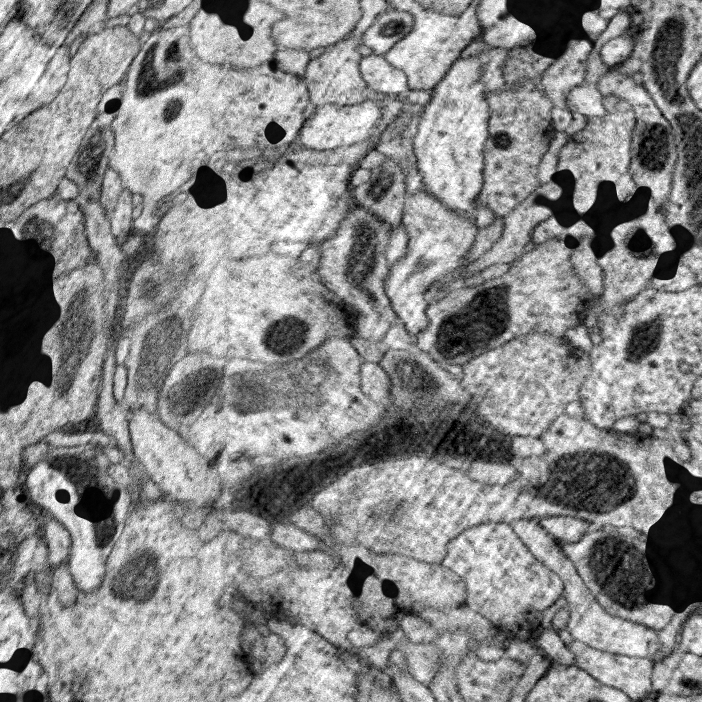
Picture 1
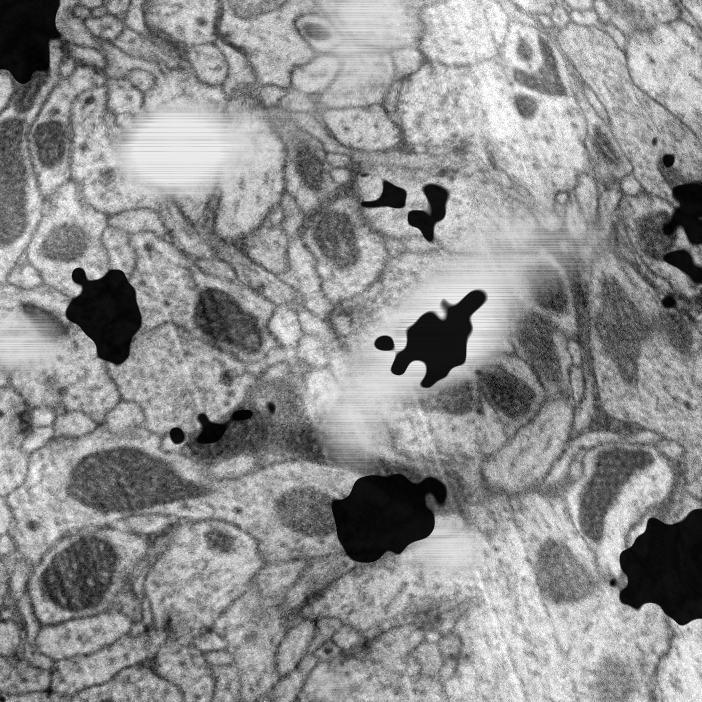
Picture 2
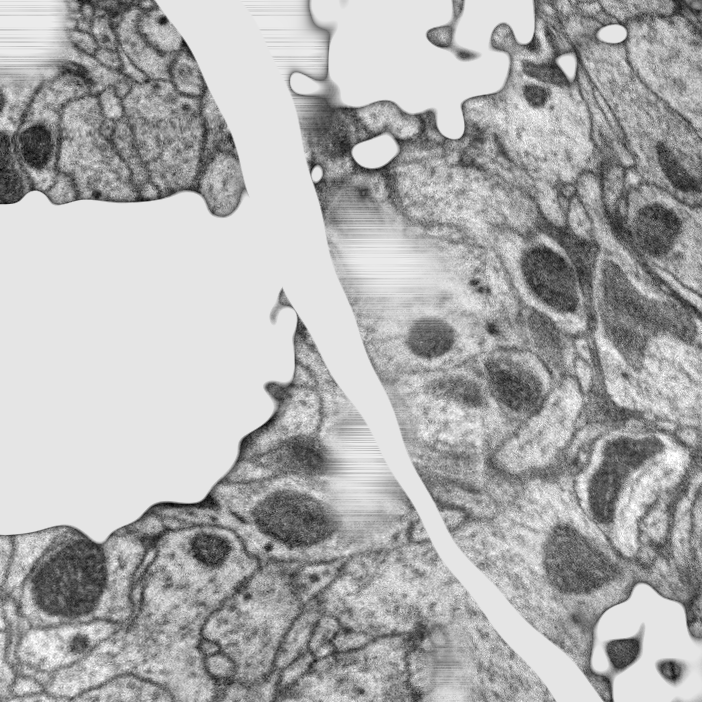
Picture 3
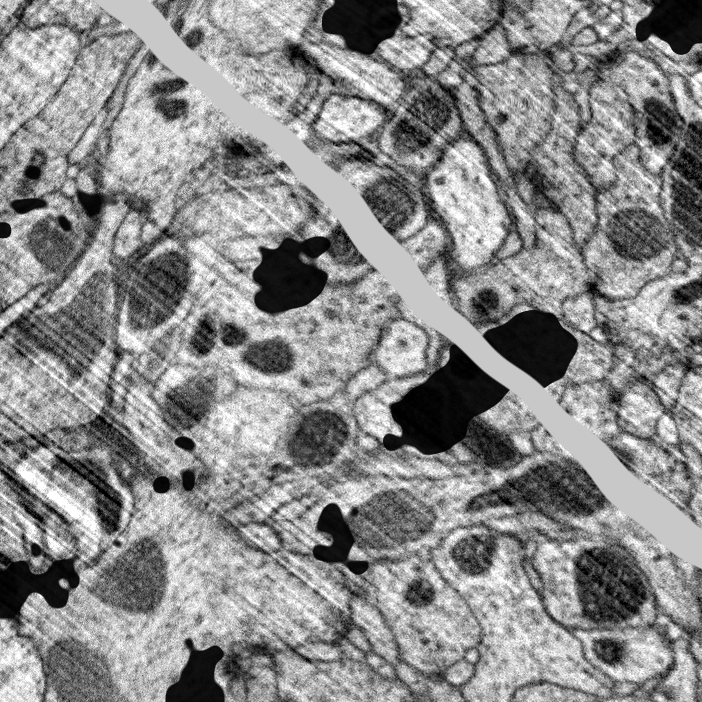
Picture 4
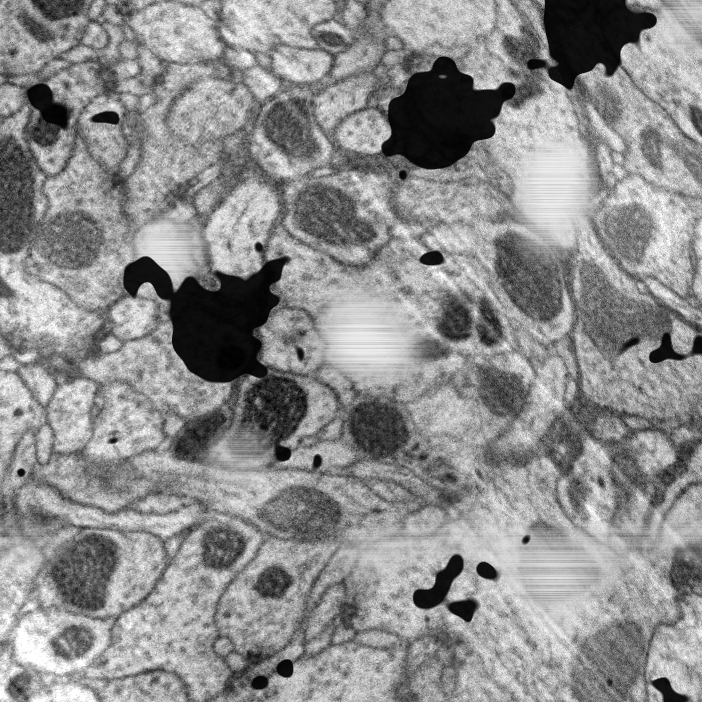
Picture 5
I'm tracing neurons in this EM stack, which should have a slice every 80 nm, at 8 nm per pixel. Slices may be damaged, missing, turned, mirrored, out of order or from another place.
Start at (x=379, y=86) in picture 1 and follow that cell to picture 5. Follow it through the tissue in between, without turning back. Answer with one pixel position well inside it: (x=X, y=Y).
(x=308, y=66)

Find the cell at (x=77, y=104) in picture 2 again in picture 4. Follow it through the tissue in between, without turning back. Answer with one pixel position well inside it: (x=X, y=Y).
(x=613, y=125)

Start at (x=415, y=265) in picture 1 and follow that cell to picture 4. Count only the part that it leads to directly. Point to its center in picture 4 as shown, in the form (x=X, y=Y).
(x=402, y=352)

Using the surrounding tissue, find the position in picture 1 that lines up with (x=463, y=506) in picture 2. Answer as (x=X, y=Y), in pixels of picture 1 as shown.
(x=238, y=506)

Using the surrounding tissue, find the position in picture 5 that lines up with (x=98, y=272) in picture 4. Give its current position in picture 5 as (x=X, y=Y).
(x=594, y=262)

